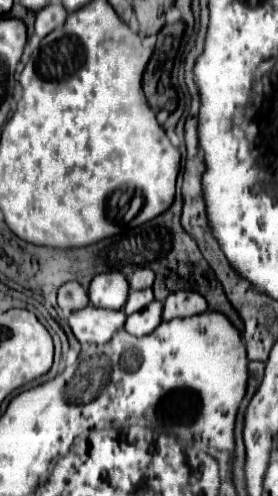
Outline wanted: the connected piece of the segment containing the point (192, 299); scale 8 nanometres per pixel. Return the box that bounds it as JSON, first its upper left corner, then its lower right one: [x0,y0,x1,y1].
[162,292,206,322]

